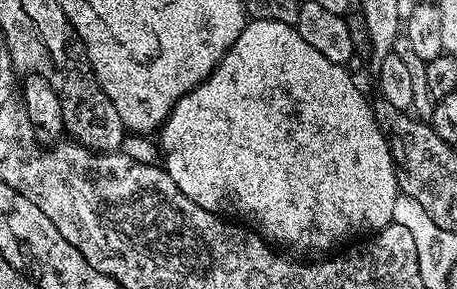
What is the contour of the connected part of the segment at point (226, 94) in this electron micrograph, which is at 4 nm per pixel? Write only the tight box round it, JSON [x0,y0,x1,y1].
[160,19,400,255]

